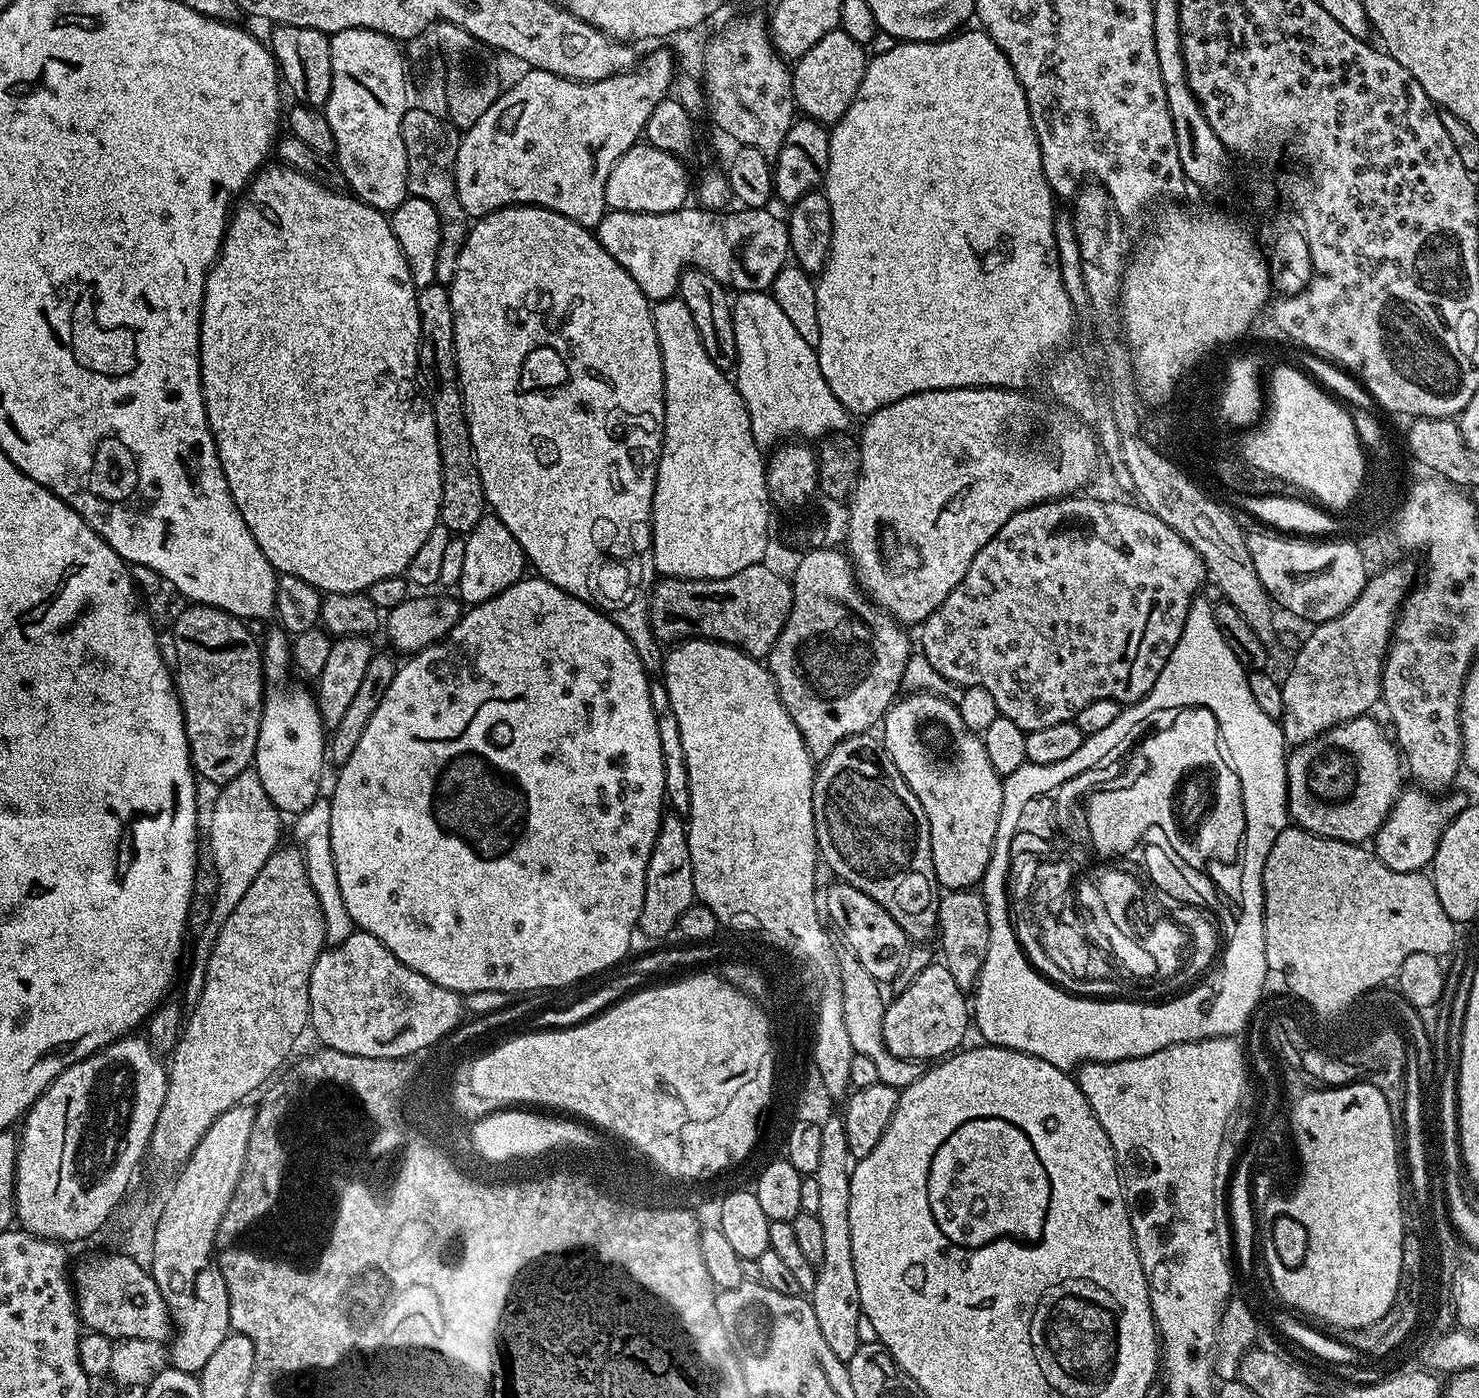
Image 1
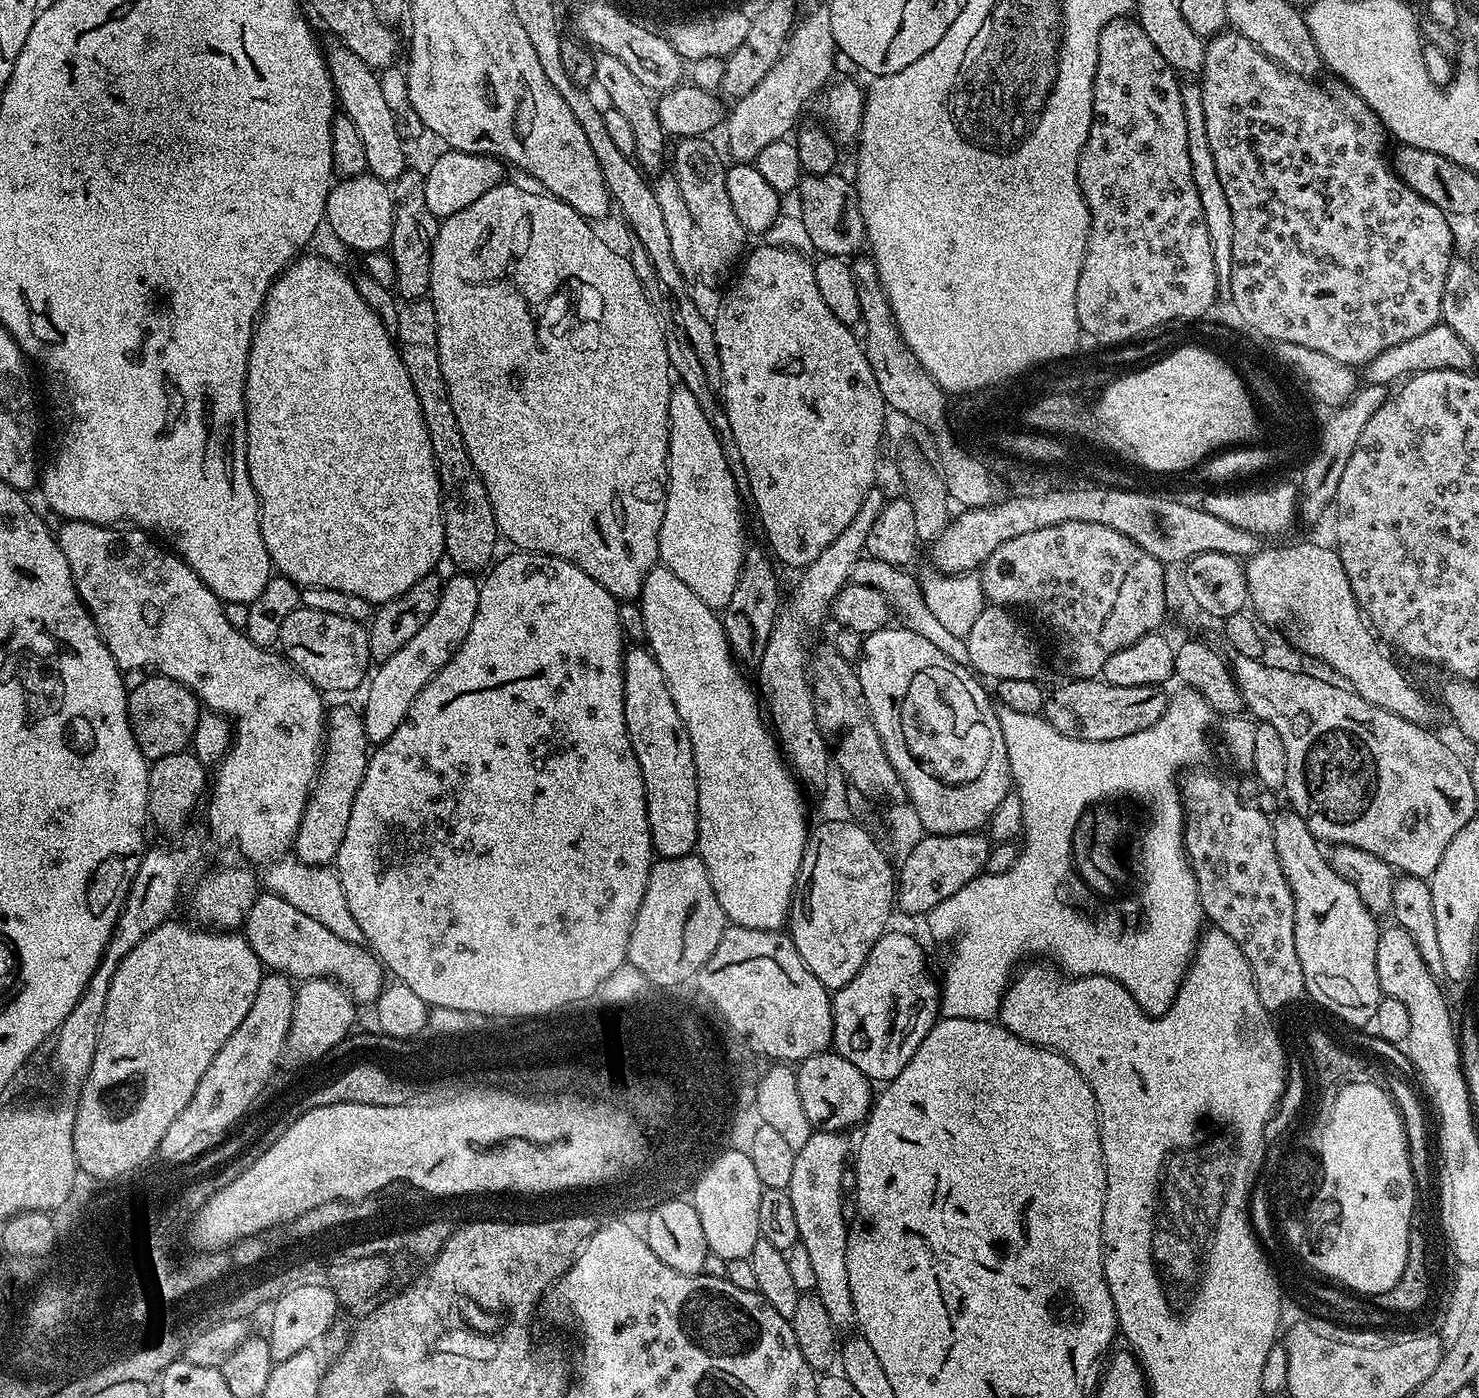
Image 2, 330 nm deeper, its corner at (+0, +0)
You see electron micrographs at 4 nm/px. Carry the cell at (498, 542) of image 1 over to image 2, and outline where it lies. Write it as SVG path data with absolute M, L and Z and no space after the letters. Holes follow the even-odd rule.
M457 574L449 580L443 581L441 598L437 609L418 634L410 639L402 650L378 664L367 681L368 697L364 700L362 715L364 717L364 733L369 745L384 744L394 730L406 718L414 698L450 662L450 658L460 649L460 644L470 634L470 626L474 623L474 614L478 614L478 598L480 597L480 584L477 577L472 574Z

